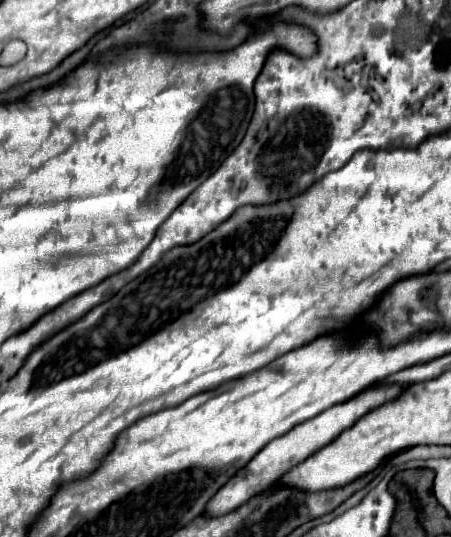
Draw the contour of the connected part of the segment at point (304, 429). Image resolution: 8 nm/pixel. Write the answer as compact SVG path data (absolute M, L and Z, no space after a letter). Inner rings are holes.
M402 386L370 388L370 390L366 390L358 396L350 398L342 404L336 404L334 408L328 408L326 412L314 416L314 420L306 420L306 422L298 424L286 436L280 436L278 440L272 440L270 444L266 444L266 448L262 448L262 452L258 452L258 456L254 456L254 460L250 460L250 464L246 464L246 468L242 468L242 472L238 472L238 476L234 476L234 480L228 480L220 488L218 496L214 496L214 500L210 504L206 504L206 512L202 512L202 516L222 516L222 514L228 514L228 512L236 510L238 506L248 502L252 496L270 488L290 468L294 468L296 464L306 460L310 454L314 454L322 446L330 444L338 434L342 434L346 428L350 428L362 414L370 412L372 408L376 408L376 406L388 402L388 400L394 400L396 396L400 396L402 390L404 390Z

